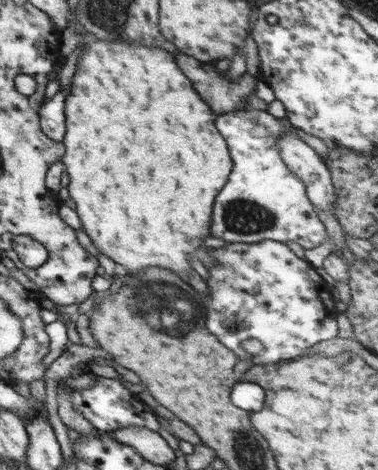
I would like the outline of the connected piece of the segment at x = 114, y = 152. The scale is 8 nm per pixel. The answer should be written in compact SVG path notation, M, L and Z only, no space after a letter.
M93 41L84 47L84 50L78 55L77 67L73 74L71 83L71 91L65 99L65 119L67 119L67 133L62 139L62 144L69 145L69 149L64 153L63 163L65 164L67 173L70 177L69 190L70 197L75 201L79 219L83 224L84 231L87 233L93 246L100 253L113 261L117 261L123 267L129 267L129 273L137 273L145 267L165 267L175 271L177 275L181 275L183 281L188 282L189 275L193 269L189 265L191 255L195 255L195 251L201 247L201 239L207 237L205 233L209 233L209 223L211 223L211 209L215 203L217 193L221 191L221 187L227 181L227 175L233 167L233 161L229 157L227 151L227 143L225 139L219 135L219 131L215 129L215 115L207 103L201 101L201 97L197 95L197 91L191 87L191 81L181 73L181 69L175 63L173 53L163 49L151 49L151 47L143 47L143 45L135 45L135 43L123 43L123 41Z

